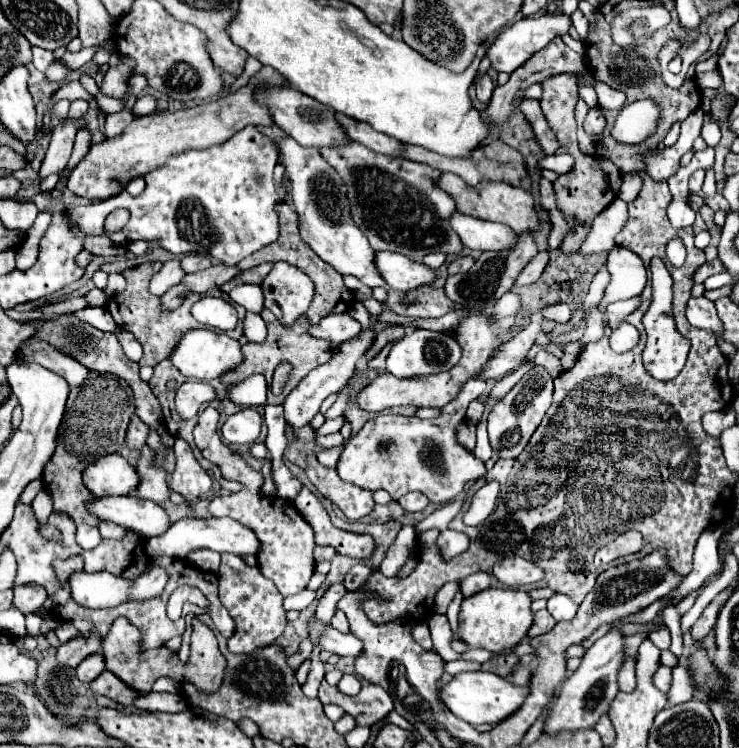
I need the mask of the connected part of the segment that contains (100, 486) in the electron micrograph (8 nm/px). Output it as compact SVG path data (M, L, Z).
M109 453L85 467L83 483L97 497L129 495L135 491L139 477L135 467L131 467L125 457L119 453Z

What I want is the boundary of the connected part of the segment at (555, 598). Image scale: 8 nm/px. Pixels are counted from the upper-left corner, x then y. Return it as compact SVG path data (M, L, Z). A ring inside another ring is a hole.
M554 593L547 600L547 610L557 622L570 621L577 611L577 605L571 603L571 599L567 599L566 595Z

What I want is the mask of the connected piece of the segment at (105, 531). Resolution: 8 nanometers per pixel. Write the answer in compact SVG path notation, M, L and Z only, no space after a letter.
M103 521L103 523L99 523L99 531L101 531L101 535L103 535L105 539L117 539L117 541L125 539L125 535L129 533L127 527L117 525L117 523L111 523L111 521Z

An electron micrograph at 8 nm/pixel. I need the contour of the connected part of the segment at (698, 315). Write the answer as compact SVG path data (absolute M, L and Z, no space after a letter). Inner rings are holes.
M691 297L687 303L687 319L693 327L711 329L715 337L723 341L723 327L719 319L711 319L711 301L707 297Z

